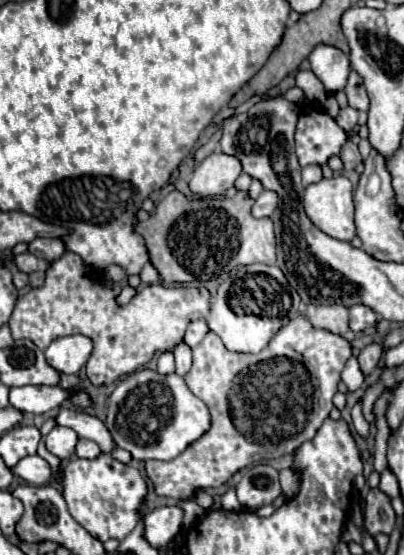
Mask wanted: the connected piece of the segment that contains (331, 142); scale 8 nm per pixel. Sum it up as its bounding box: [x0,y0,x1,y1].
[295,108,347,164]

